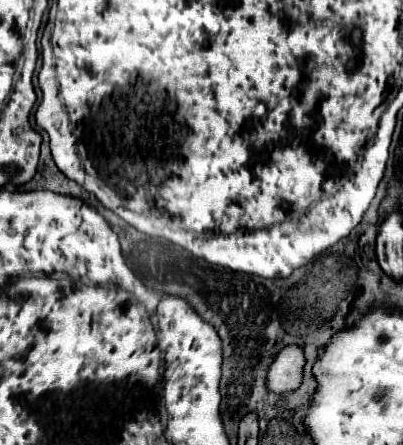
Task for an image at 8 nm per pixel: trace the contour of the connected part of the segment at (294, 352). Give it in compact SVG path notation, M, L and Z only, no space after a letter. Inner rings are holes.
M298 344L284 346L270 362L268 376L266 376L268 392L280 396L298 390L302 386L304 366L306 366L304 348Z

